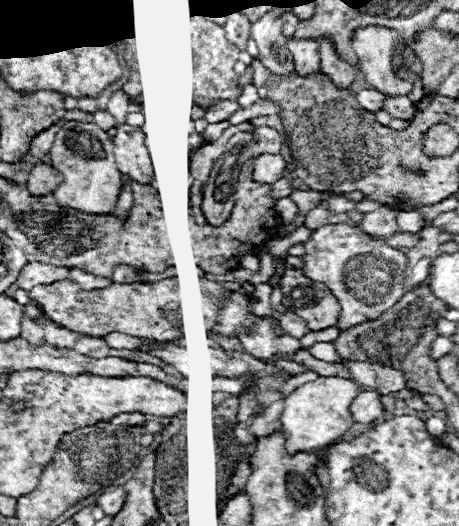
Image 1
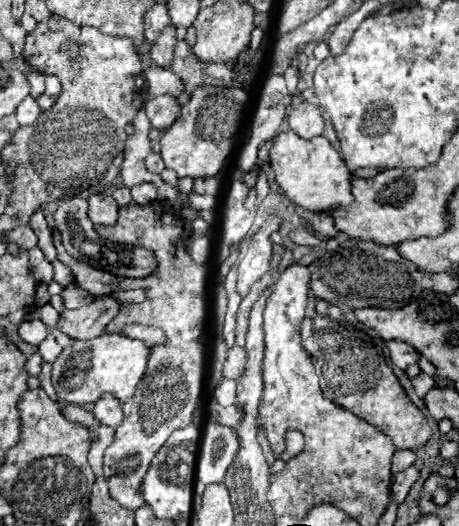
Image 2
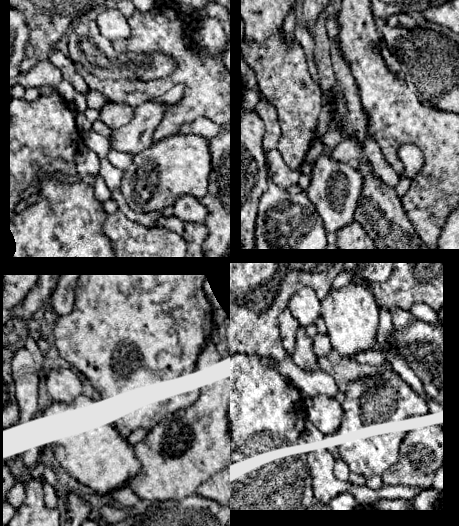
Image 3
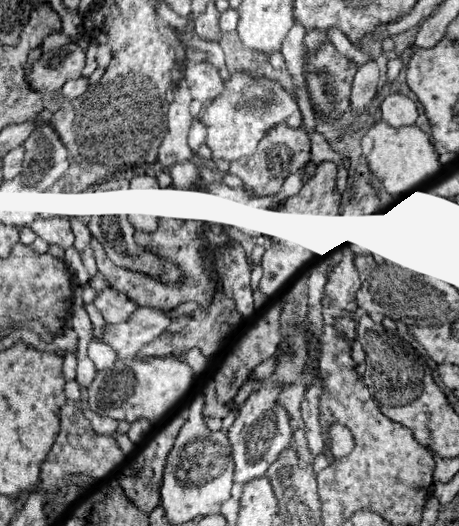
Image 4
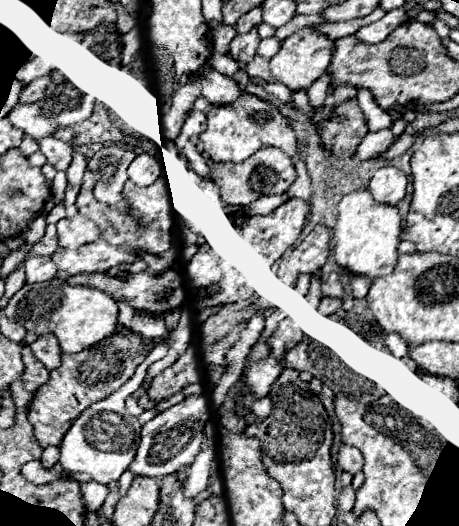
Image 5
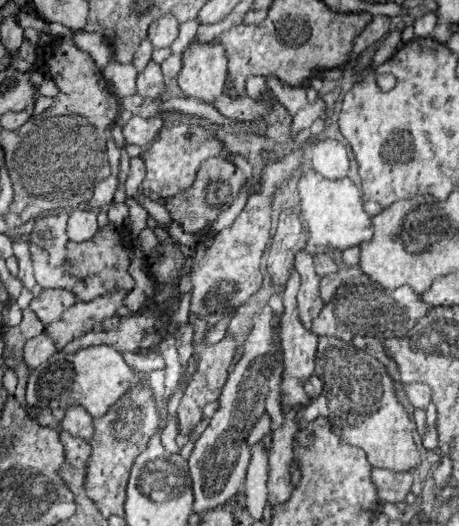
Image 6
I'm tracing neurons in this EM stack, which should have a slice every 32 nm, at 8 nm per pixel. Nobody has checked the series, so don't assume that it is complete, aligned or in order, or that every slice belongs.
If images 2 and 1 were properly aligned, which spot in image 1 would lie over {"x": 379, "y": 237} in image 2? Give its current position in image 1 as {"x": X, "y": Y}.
{"x": 251, "y": 479}

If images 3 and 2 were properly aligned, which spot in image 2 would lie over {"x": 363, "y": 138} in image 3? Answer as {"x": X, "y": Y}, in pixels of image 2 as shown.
{"x": 254, "y": 407}

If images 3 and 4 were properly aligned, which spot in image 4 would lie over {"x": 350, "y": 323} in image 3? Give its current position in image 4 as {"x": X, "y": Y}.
{"x": 263, "y": 16}

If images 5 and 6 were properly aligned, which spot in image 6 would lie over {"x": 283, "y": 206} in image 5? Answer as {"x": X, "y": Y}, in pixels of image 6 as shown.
{"x": 244, "y": 212}

